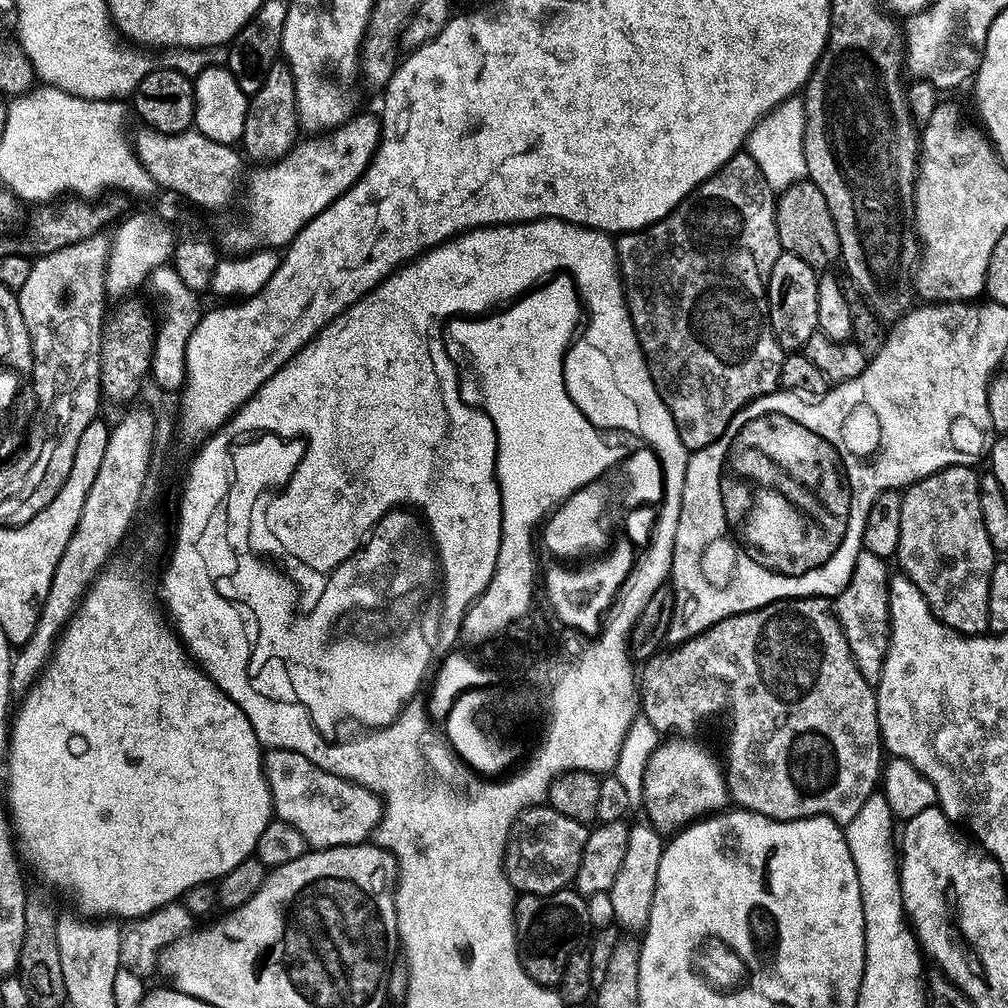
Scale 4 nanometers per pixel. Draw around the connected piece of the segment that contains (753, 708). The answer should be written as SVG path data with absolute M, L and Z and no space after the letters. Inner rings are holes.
M799 596L796 600L776 600L761 608L743 612L737 616L726 618L704 632L692 636L683 644L678 644L665 650L657 651L649 660L643 661L644 673L638 676L638 704L642 715L648 719L649 729L660 734L688 734L691 728L696 728L707 716L715 714L719 708L728 704L728 695L739 688L748 691L748 720L752 724L740 724L736 732L728 736L728 764L726 760L726 779L728 795L733 801L737 800L741 809L757 812L760 816L769 816L771 820L798 820L813 816L827 816L837 822L847 822L854 818L859 808L867 802L868 796L875 793L878 781L882 776L882 733L878 706L876 705L876 688L862 678L854 658L850 654L850 646L846 642L846 634L840 625L840 617L836 615L833 605L822 596Z

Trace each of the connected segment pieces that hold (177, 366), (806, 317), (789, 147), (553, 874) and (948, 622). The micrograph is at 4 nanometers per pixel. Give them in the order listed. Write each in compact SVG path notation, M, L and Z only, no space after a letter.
M157 265L148 277L148 287L156 296L158 310L156 309L156 338L155 350L152 351L152 367L150 374L152 379L164 390L176 393L184 386L185 374L185 348L188 345L190 334L202 315L201 300L199 295L190 290L178 276L173 265Z
M781 251L780 257L772 264L772 273L766 276L768 300L766 296L766 315L772 321L772 328L785 350L803 349L815 332L818 331L818 286L820 276L817 269L811 268L802 258Z
M801 95L789 96L780 104L776 104L763 117L745 140L744 146L749 159L762 170L774 192L781 192L790 185L807 177L808 167L806 166L804 152L804 134L807 112L805 110L805 99Z
M551 806L529 807L519 820L516 840L507 841L506 855L502 860L513 889L520 894L529 892L532 898L551 896L553 892L567 889L575 881L576 871L580 868L580 853L584 848L580 832L585 825L558 814Z
M951 464L950 467L935 472L932 476L919 480L917 484L908 485L902 495L902 535L898 537L898 550L896 551L895 563L900 563L899 571L908 576L910 582L921 592L929 612L936 615L937 620L945 628L965 637L971 638L988 632L988 603L990 602L990 578L994 566L998 562L998 553L994 545L991 544L990 535L987 533L986 522L983 520L982 506L980 505L980 480L981 473L975 472L975 467L968 464Z

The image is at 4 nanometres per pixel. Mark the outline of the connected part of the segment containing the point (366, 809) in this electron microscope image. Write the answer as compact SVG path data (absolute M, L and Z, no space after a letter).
M269 748L263 753L264 777L272 795L272 810L275 819L287 820L304 836L307 847L312 850L321 848L341 848L347 844L363 844L379 825L382 819L382 800L377 793L361 788L359 783L343 780L335 771L327 772L316 765L309 756L298 754L285 748Z

